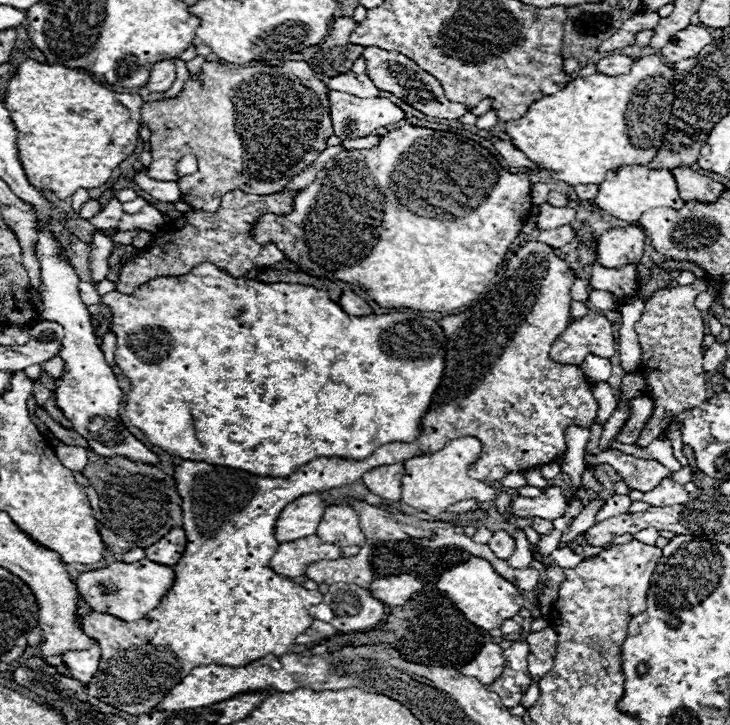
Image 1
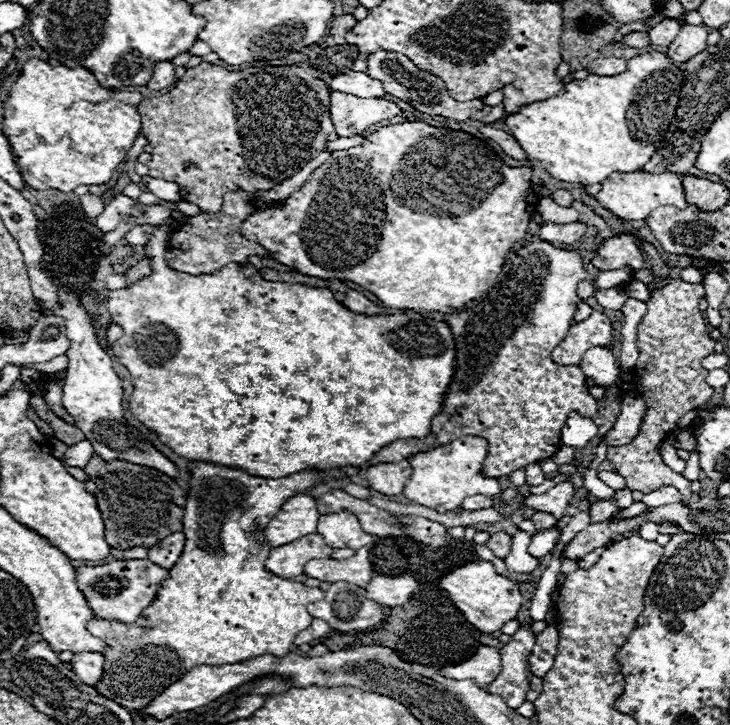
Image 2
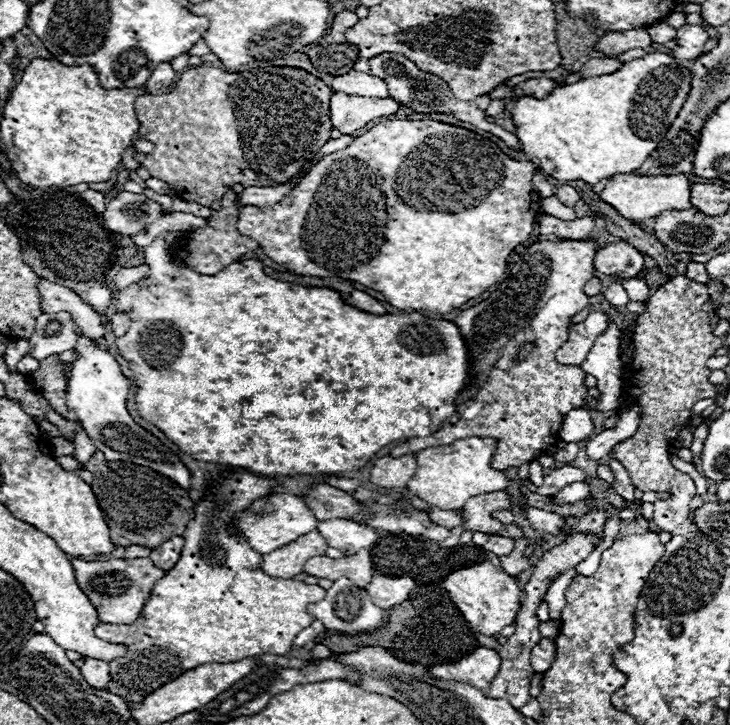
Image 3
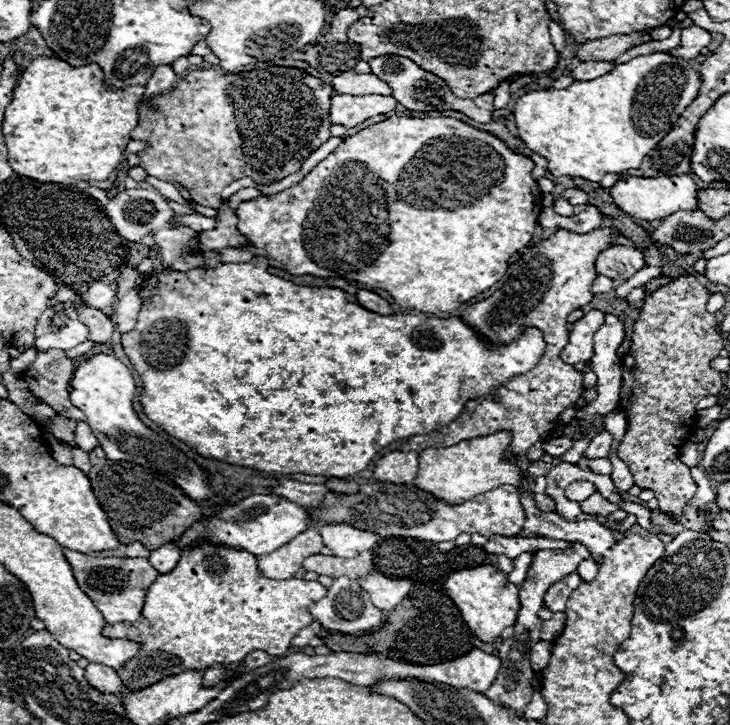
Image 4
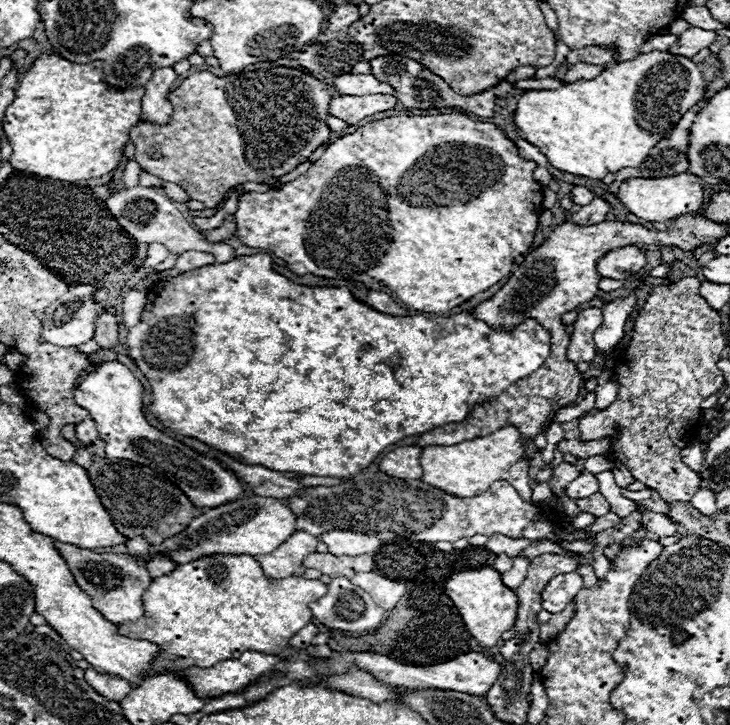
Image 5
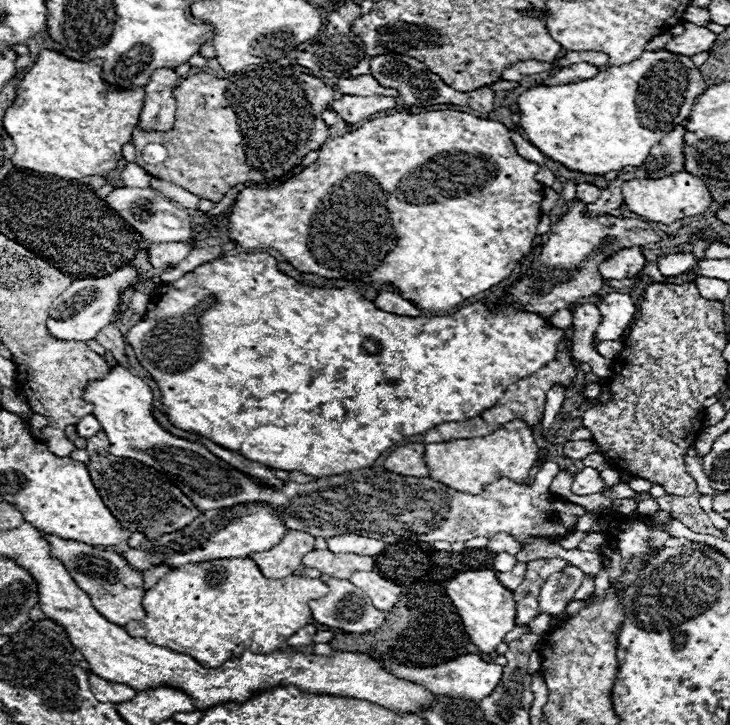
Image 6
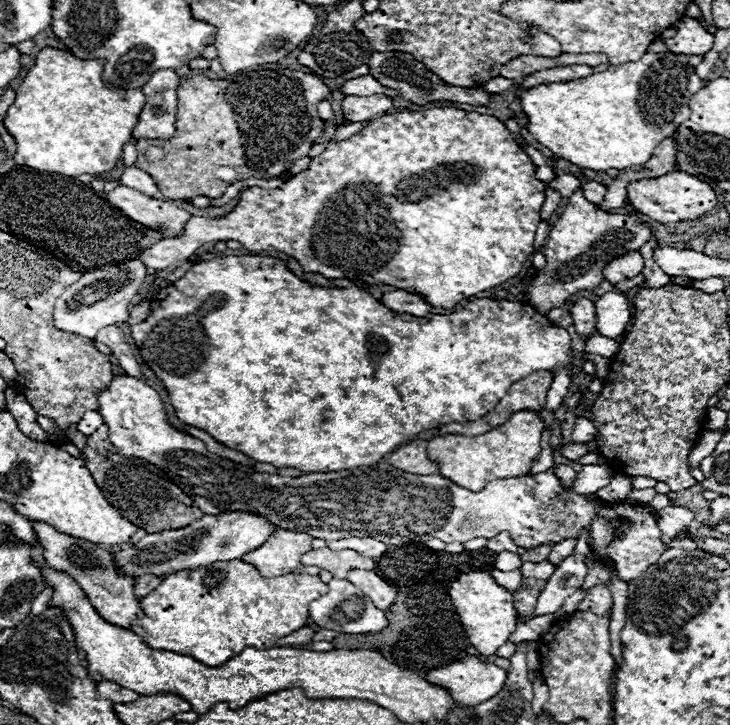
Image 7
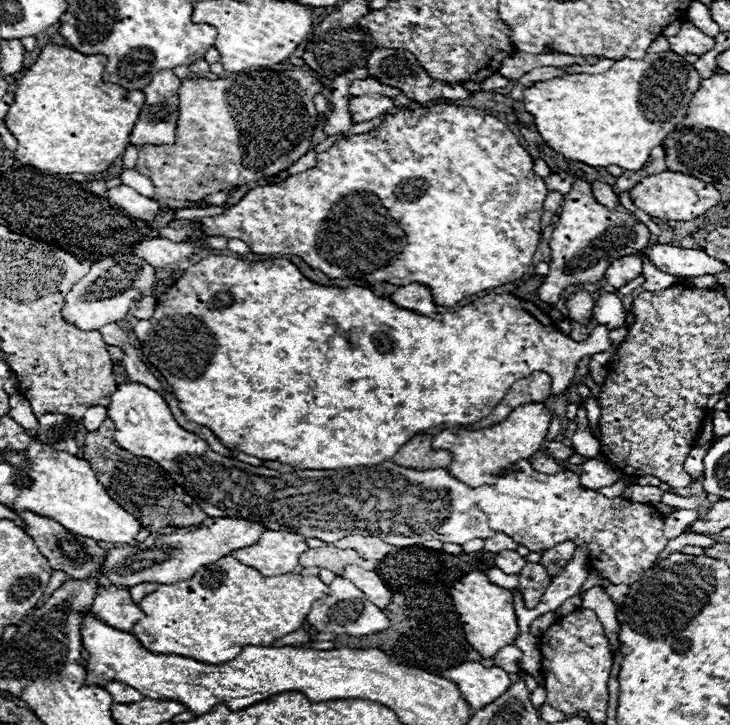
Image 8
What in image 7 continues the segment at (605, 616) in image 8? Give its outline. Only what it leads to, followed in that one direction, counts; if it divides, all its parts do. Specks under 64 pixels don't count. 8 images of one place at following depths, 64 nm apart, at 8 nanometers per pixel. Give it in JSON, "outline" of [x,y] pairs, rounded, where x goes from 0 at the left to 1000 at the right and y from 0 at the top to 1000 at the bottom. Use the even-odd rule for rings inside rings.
{"outline":[[[819,806],[814,811],[808,811],[800,822],[800,828],[795,830],[792,841],[811,841],[814,847],[822,850],[833,850],[838,844],[838,819],[833,814],[833,808]]]}

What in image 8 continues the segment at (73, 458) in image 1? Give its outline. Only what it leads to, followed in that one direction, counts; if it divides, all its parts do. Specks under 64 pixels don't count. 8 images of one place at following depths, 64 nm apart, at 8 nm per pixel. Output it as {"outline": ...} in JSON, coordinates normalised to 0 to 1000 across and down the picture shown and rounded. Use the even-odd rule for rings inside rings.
{"outline":[[[126,560],[126,563],[121,563],[121,566],[115,568],[112,585],[118,588],[121,596],[126,596],[126,593],[137,590],[137,585],[142,582],[142,577],[145,577],[145,563],[142,563],[142,560]]]}

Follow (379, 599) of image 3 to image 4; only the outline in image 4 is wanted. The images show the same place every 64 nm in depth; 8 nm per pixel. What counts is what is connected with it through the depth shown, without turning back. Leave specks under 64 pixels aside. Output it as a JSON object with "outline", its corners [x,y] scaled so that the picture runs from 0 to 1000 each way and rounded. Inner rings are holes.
{"outline":[[[518,789],[490,797],[490,806],[507,819],[510,830],[521,841],[537,841],[542,833],[548,833],[556,825],[556,819],[564,811],[564,803],[556,797],[553,800],[534,800]]]}

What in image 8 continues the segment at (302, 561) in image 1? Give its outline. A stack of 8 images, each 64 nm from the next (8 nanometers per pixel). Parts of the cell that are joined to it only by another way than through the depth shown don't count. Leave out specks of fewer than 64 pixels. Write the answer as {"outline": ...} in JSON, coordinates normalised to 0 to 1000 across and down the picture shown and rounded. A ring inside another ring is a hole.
{"outline":[[[364,731],[351,753],[342,753],[340,759],[323,759],[318,767],[332,778],[348,781],[362,794],[381,794],[400,789],[408,781],[408,770],[416,759],[422,759],[416,739],[403,734]]]}

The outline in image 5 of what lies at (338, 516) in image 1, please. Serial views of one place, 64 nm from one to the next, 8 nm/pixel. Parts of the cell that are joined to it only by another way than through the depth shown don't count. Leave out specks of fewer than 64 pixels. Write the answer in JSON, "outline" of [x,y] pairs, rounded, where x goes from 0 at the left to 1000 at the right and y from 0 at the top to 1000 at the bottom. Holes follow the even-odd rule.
{"outline":[[[455,731],[438,739],[441,748],[449,753],[449,761],[458,767],[490,767],[490,764],[515,764],[523,748],[515,739],[477,734],[477,731]]]}

